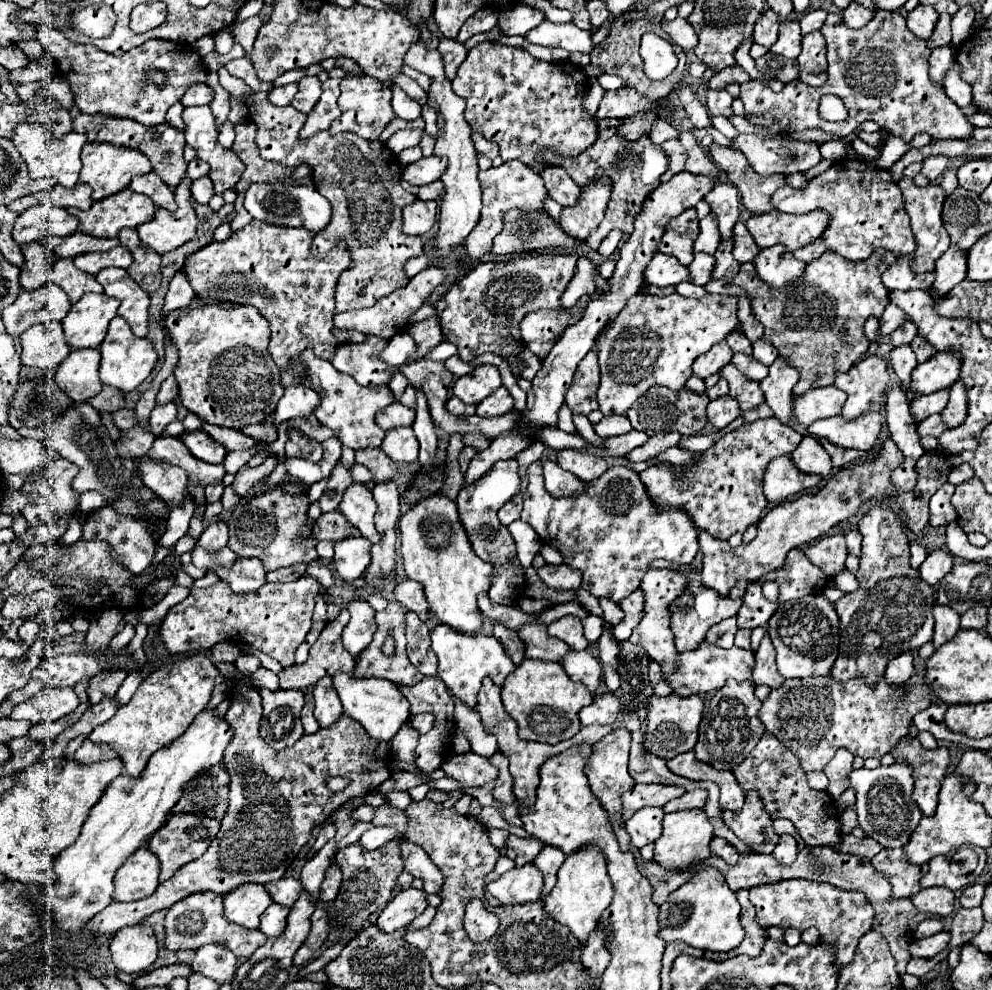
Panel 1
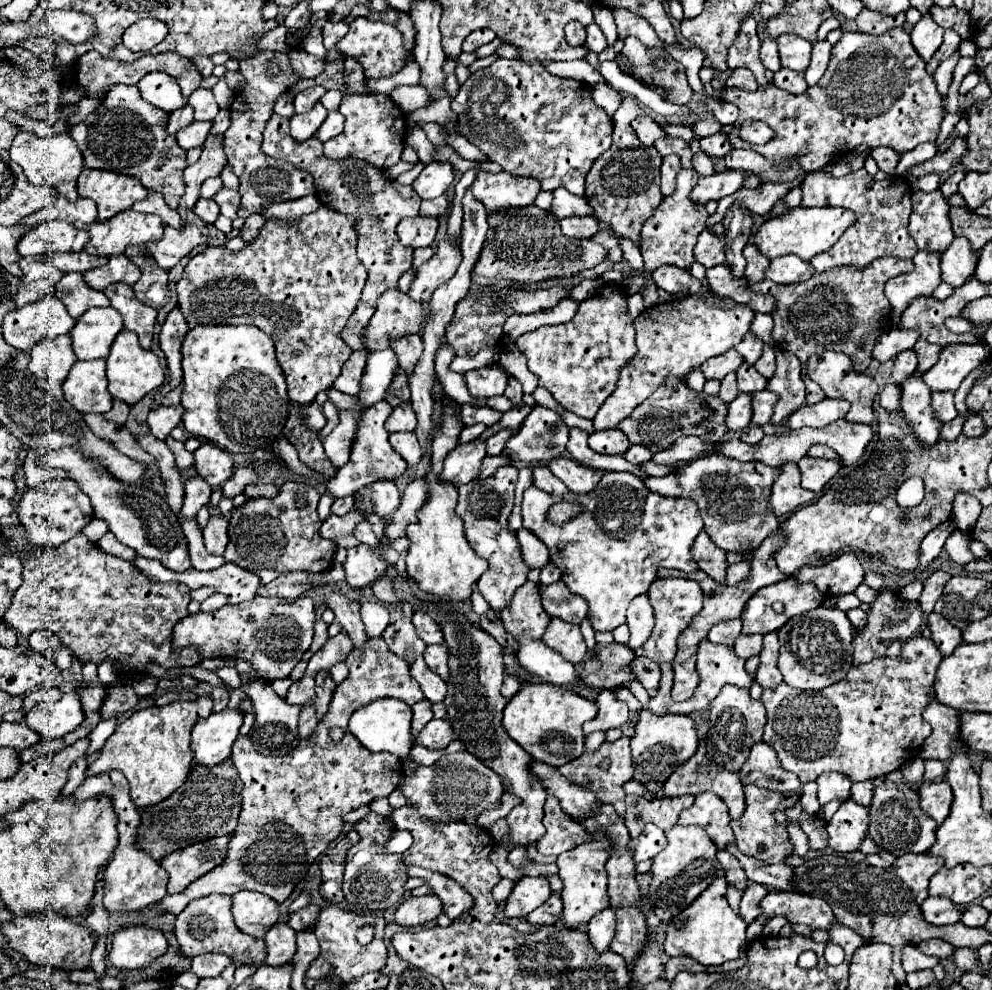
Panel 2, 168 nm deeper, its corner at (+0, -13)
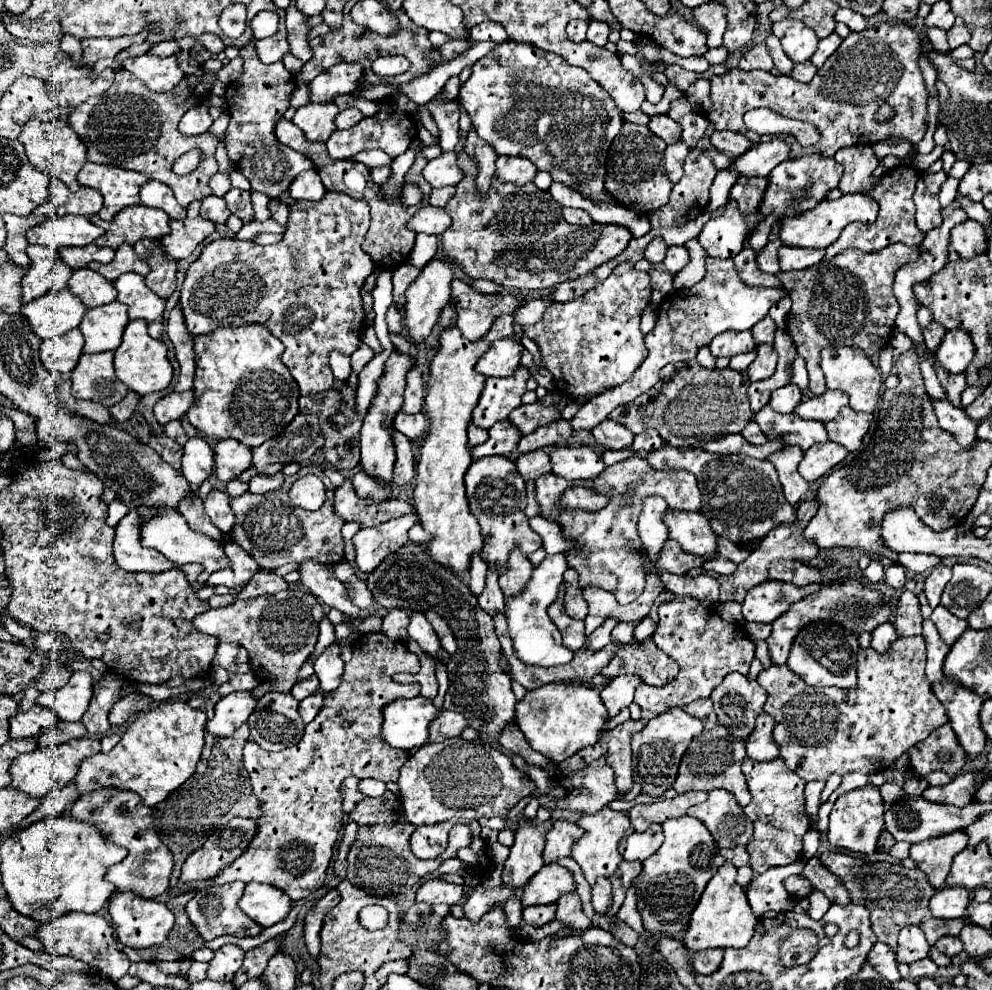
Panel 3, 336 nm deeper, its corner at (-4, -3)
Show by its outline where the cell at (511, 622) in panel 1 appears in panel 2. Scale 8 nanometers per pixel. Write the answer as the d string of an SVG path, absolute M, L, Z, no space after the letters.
M474 585L474 593L472 593L472 607L474 607L474 611L476 611L476 615L478 617L482 617L482 615L486 615L486 617L496 617L496 613L494 613L494 609L488 605L488 601L482 597L482 593L478 591L478 587Z

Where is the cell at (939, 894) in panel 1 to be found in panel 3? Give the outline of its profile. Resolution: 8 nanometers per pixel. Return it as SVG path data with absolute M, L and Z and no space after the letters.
M942 887L930 899L930 909L936 919L956 919L964 915L970 895L962 887Z

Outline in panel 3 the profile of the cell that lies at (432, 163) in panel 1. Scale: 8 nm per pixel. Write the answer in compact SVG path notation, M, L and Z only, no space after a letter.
M442 153L438 159L428 161L422 175L432 187L458 185L464 177L462 169L456 165L456 153Z

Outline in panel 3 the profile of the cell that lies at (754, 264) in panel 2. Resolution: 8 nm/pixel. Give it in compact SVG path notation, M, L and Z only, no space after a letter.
M776 239L776 241L770 241L760 253L758 253L758 265L760 265L760 269L764 271L764 273L778 273L778 271L782 271L780 269L780 265L778 265L778 249L780 249L780 241Z

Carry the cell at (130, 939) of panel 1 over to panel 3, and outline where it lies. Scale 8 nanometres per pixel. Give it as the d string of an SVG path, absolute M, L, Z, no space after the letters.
M116 891L110 899L110 917L112 917L112 923L116 927L116 935L120 939L122 945L126 947L152 947L152 945L158 945L162 943L170 929L174 927L174 913L160 901L154 901L154 899L142 899L130 891Z

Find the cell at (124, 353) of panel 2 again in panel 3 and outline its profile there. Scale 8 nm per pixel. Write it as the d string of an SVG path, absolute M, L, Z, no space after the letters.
M142 319L130 321L126 331L124 331L122 343L116 349L116 357L114 357L116 377L122 379L128 385L128 389L136 391L138 395L146 395L146 393L152 393L152 391L162 391L170 385L172 373L174 373L166 353L168 353L166 343L160 341L160 339L152 339L148 335L148 323L146 321L142 321Z

